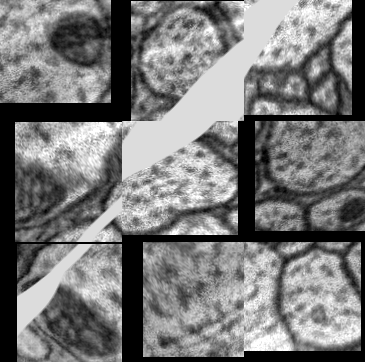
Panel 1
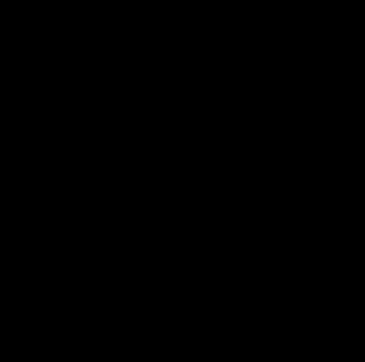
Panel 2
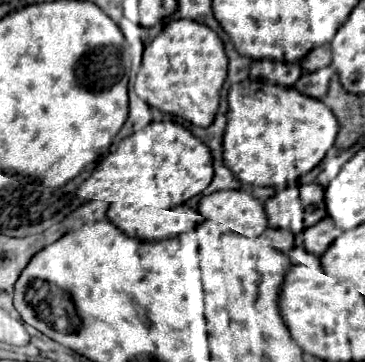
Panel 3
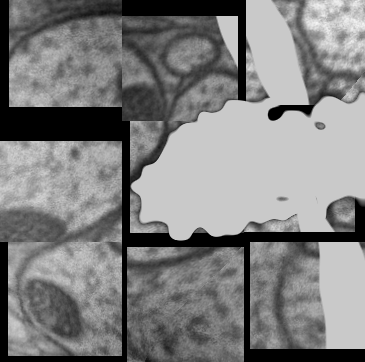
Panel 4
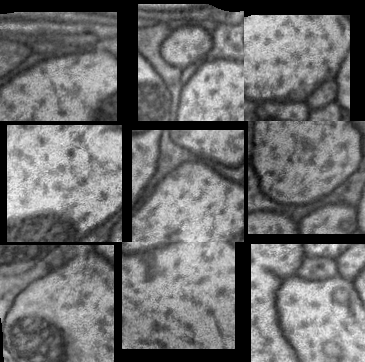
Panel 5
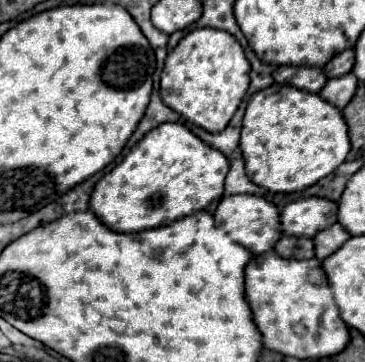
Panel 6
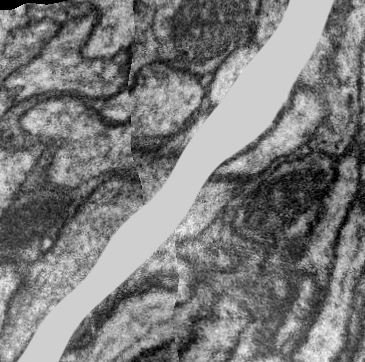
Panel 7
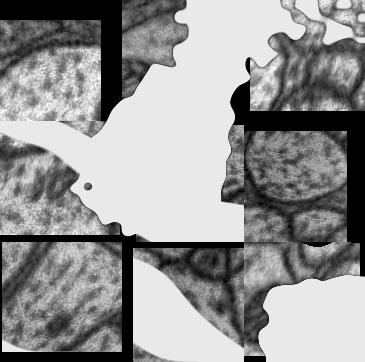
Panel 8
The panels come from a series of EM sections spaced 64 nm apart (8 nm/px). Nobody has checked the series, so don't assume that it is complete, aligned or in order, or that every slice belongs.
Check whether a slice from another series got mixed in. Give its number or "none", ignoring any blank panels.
7

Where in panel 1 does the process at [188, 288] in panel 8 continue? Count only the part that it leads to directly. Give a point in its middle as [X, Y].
[317, 300]

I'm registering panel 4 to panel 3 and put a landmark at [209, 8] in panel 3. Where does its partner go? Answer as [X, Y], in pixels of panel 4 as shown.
[293, 19]

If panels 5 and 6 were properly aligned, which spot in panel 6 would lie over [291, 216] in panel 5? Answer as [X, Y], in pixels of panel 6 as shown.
[274, 202]

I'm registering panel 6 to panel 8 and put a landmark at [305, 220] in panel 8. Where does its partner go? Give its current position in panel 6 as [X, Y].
[292, 214]

